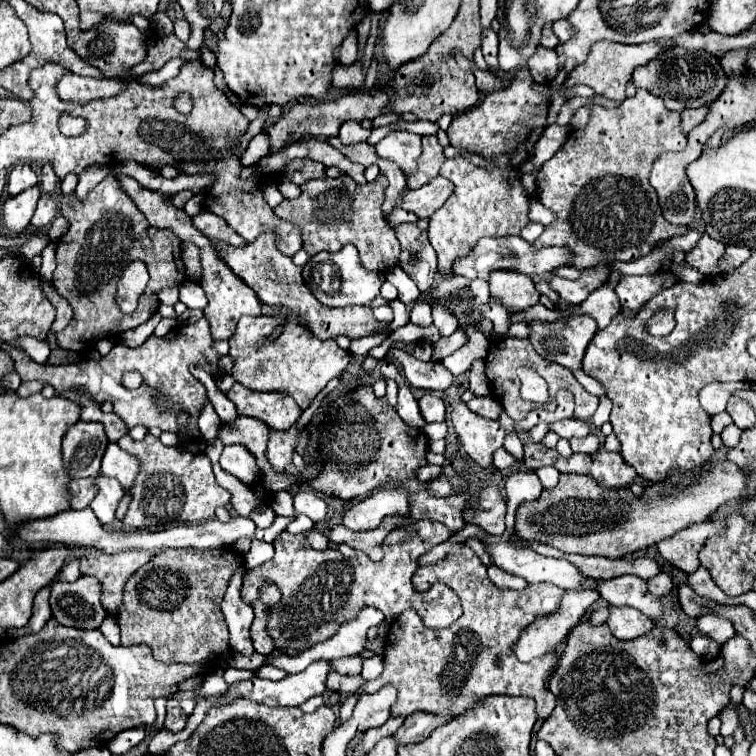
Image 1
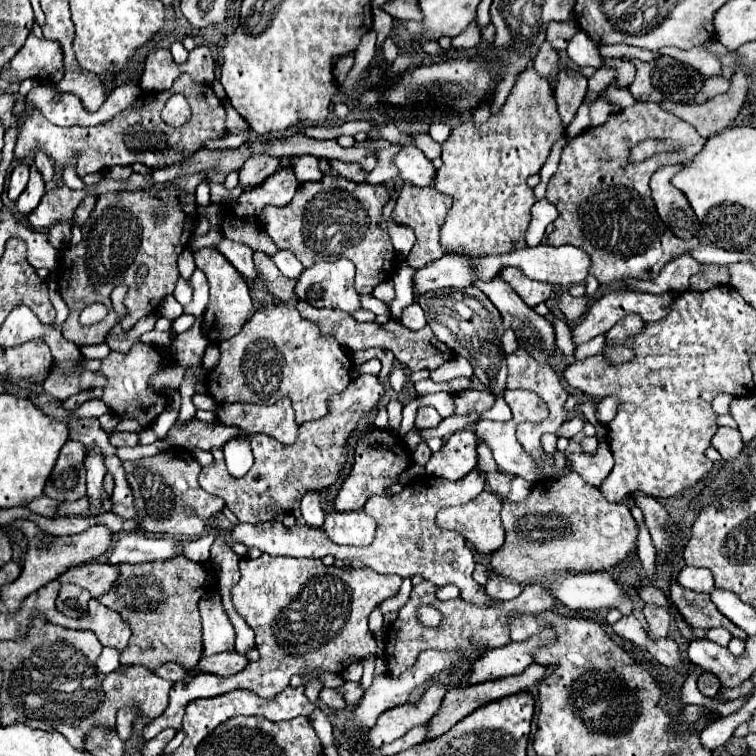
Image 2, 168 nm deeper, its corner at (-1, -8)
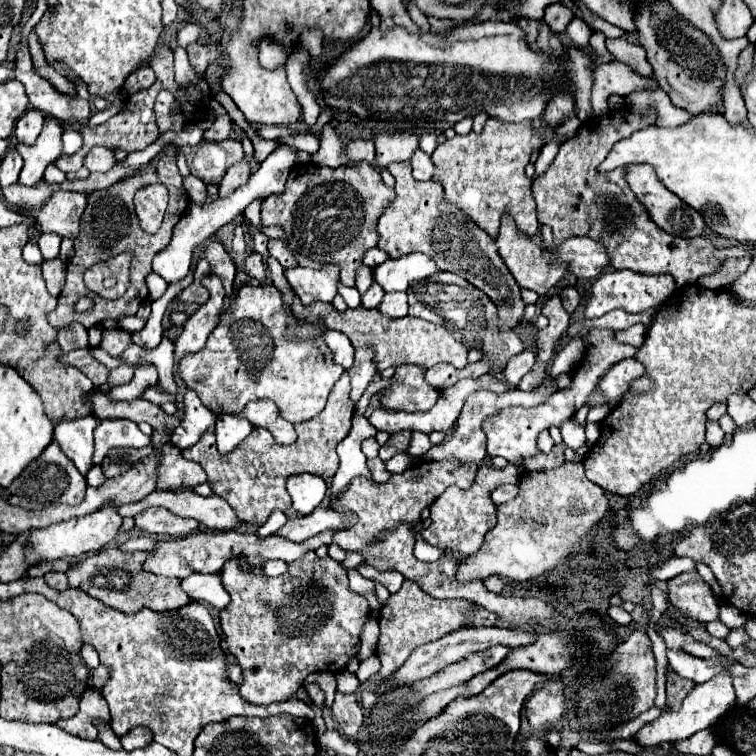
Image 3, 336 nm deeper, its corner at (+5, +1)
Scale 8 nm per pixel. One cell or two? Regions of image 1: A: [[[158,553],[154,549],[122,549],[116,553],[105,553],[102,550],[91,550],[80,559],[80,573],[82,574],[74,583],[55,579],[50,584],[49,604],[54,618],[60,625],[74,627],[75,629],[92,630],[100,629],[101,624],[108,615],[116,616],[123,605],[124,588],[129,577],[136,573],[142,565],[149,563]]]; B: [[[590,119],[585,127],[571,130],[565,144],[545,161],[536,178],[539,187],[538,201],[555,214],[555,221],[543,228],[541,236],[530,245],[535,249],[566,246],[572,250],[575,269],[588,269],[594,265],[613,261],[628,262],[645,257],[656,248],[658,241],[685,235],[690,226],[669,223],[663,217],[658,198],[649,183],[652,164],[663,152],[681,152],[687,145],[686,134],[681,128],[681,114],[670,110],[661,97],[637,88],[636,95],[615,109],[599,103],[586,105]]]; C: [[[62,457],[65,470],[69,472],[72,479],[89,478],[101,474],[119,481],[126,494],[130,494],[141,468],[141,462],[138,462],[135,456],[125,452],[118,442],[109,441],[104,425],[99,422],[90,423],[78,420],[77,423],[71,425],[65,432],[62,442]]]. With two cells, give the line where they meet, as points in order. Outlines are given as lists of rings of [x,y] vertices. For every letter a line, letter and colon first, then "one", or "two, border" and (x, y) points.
A: two, border (82, 576), (93, 576), (98, 581), (101, 587), (100, 603), (109, 614)
B: one
C: two, border (109, 441), (101, 457), (100, 473)

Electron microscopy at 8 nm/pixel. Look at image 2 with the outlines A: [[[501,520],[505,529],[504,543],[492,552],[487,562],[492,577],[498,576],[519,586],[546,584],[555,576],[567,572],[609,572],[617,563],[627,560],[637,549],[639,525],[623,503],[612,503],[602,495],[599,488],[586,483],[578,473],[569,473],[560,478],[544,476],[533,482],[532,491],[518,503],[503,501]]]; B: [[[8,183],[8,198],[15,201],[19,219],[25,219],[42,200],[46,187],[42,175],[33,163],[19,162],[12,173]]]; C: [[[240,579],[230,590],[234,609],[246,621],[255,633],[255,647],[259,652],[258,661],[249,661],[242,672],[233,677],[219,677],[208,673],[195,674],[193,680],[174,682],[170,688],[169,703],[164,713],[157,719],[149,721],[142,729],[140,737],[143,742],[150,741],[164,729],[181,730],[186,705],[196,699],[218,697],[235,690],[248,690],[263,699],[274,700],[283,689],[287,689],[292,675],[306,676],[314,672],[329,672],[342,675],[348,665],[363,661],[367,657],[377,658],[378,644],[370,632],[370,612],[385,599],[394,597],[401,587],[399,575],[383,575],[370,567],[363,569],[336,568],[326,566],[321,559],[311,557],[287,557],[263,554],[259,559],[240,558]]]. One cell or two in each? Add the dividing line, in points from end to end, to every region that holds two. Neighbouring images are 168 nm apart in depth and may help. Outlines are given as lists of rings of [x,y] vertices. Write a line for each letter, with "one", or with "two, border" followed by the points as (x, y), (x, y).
A: one
B: two, border (29, 163), (27, 184), (16, 201)
C: one

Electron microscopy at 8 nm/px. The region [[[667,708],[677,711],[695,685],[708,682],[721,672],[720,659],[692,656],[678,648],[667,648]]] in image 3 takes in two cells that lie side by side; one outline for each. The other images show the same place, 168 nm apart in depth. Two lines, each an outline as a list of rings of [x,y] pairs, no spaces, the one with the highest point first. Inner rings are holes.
[[[667,648],[669,667],[682,677],[695,685],[708,682],[721,672],[720,659],[707,659],[706,656],[692,656],[678,648]]]
[[[667,667],[667,708],[677,711],[682,705],[682,701],[689,694],[690,690],[695,687],[695,683],[691,680],[678,677],[676,672]]]

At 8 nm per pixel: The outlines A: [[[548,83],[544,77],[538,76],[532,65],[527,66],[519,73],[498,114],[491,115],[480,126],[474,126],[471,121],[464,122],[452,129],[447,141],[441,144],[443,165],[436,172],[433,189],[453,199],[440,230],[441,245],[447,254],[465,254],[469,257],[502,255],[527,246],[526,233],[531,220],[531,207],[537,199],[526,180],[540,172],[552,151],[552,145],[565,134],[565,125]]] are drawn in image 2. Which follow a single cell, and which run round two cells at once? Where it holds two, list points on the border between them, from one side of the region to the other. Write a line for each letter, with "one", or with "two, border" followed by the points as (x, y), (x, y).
A: one

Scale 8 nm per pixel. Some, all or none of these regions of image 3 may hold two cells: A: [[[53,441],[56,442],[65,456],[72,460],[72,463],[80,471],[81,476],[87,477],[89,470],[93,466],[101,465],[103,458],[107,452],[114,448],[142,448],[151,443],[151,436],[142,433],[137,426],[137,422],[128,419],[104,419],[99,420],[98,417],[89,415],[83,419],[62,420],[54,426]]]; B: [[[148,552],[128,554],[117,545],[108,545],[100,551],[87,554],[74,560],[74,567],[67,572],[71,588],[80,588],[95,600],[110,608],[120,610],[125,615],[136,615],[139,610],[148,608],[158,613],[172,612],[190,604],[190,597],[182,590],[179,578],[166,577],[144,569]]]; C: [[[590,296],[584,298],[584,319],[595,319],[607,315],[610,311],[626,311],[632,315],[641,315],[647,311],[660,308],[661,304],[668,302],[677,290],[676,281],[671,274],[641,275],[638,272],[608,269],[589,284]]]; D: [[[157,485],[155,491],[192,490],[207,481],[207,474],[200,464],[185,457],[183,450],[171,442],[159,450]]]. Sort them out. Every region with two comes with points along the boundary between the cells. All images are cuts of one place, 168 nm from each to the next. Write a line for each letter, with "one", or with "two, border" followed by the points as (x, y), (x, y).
A: two, border (100, 421), (93, 431), (93, 462), (95, 465)
B: one
C: one
D: one

